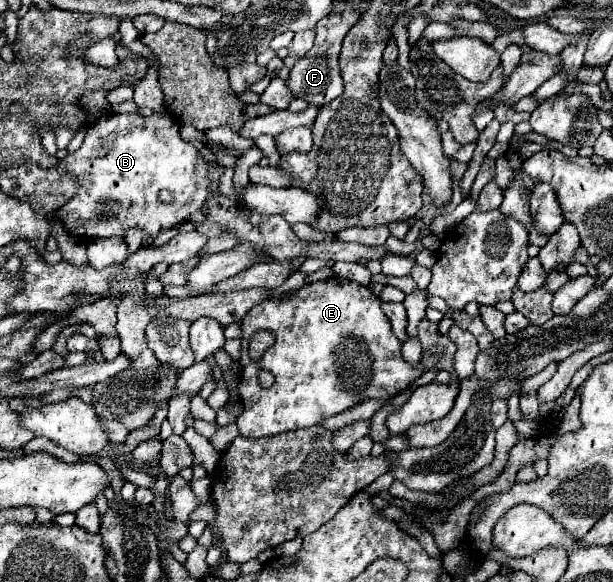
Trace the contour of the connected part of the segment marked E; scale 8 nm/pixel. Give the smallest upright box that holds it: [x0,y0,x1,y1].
[236,278,424,438]

